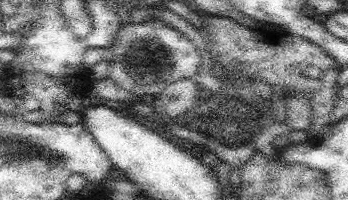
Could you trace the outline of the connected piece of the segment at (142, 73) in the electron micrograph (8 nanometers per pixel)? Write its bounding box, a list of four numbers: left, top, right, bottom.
[107,17,201,96]

